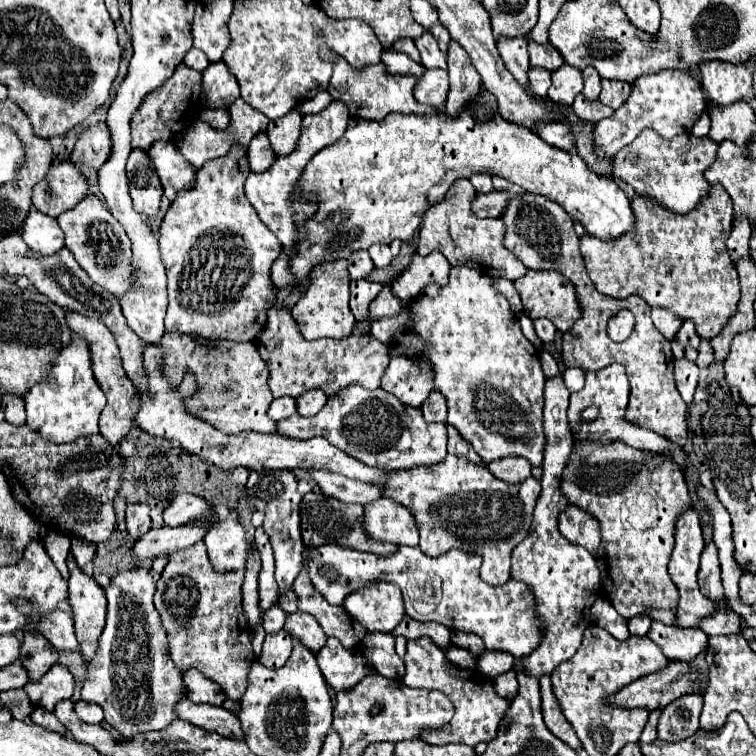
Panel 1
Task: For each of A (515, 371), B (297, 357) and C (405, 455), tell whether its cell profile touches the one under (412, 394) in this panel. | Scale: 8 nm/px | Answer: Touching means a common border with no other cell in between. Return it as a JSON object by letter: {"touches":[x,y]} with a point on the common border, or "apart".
{"A":{"touches":[420,356]},"B":{"touches":[384,370]},"C":{"touches":[398,398]}}

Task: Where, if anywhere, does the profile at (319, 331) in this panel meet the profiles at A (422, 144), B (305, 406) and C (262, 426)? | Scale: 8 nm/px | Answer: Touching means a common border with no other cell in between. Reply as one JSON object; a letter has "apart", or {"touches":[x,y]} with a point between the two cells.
{"A":{"touches":[321,263]},"B":"apart","C":"apart"}

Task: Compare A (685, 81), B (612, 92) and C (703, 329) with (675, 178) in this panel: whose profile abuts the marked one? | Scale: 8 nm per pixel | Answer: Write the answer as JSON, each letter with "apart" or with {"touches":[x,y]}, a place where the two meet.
{"A":{"touches":[655,132]},"B":"apart","C":{"touches":[672,210]}}

